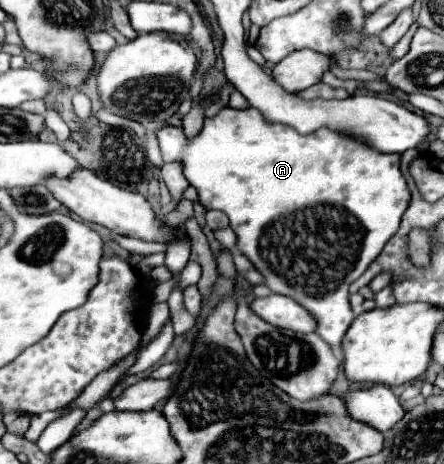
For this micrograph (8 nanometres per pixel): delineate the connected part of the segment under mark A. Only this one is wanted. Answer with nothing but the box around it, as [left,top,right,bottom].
[157,108,411,348]

